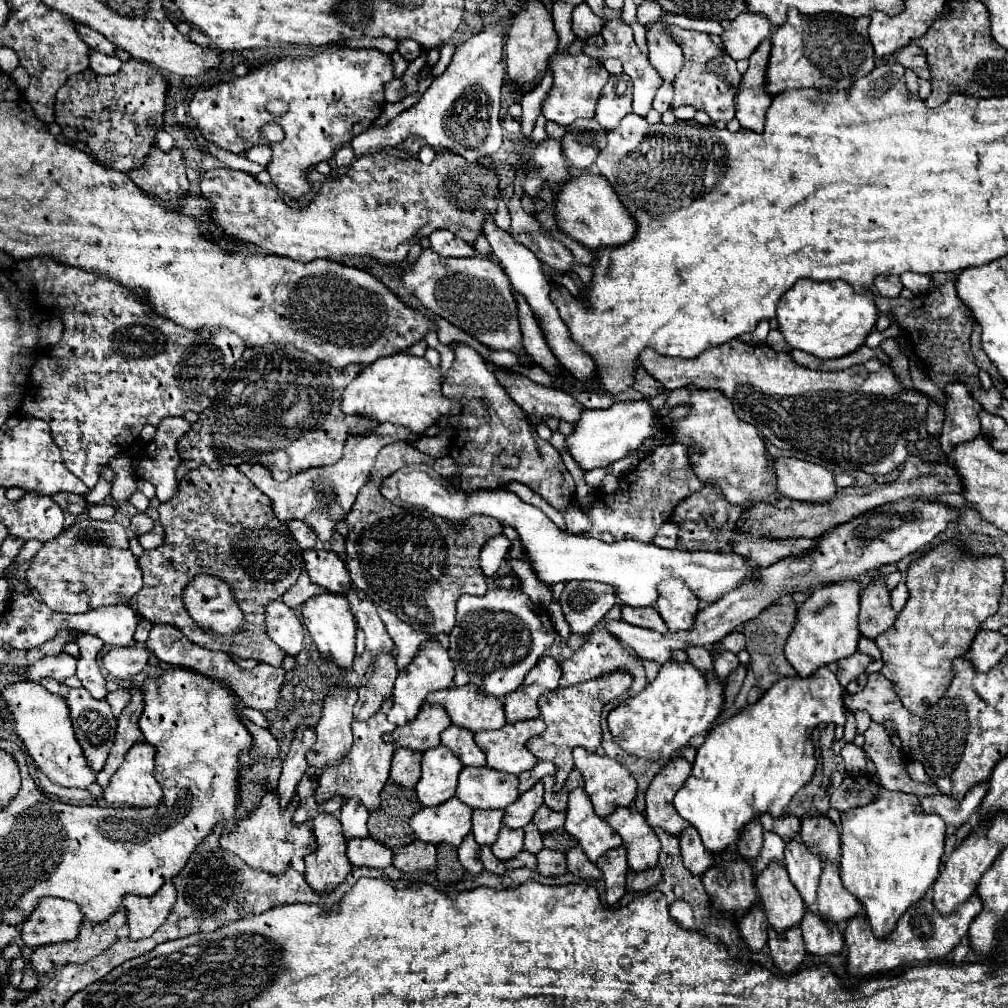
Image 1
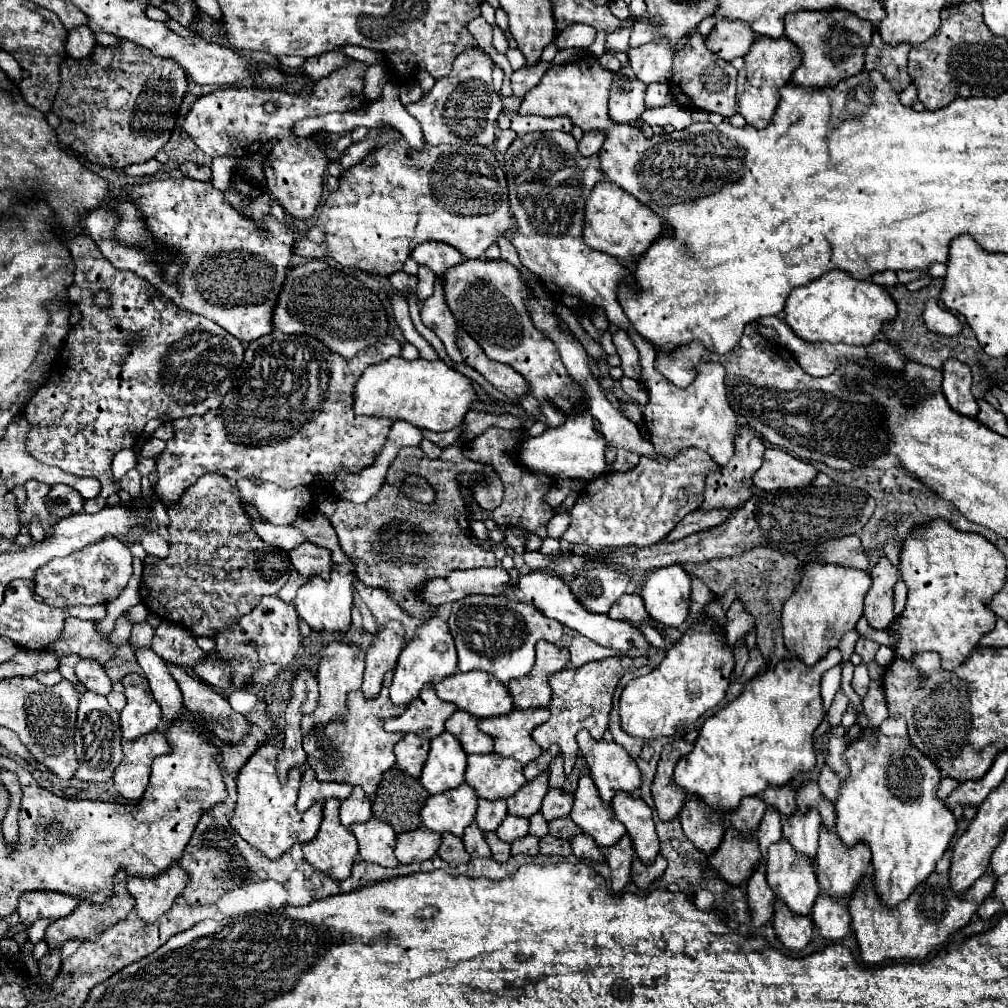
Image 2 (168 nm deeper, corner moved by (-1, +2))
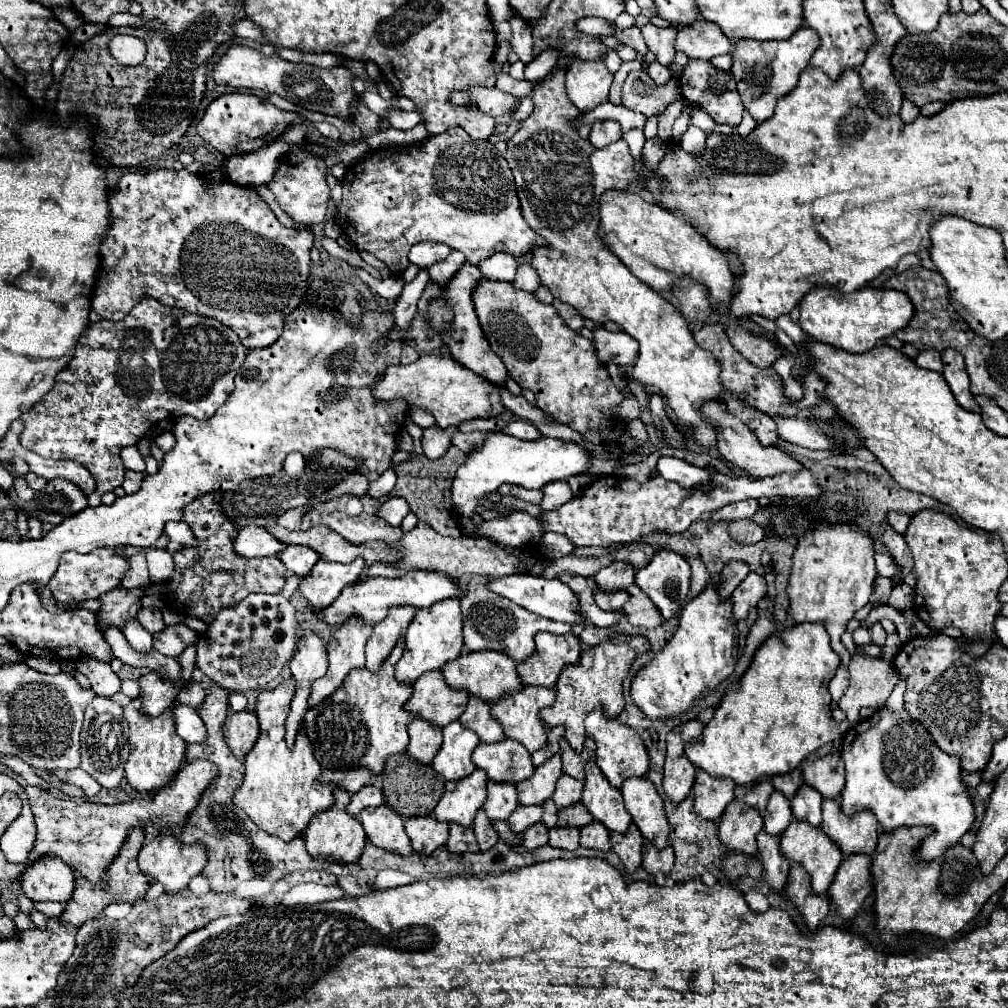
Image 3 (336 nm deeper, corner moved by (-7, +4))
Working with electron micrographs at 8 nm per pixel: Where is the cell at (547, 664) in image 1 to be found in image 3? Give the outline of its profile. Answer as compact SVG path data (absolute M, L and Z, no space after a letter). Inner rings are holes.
M537 633L533 657L517 665L517 673L523 685L553 687L563 667L575 665L581 657L579 637L573 633Z

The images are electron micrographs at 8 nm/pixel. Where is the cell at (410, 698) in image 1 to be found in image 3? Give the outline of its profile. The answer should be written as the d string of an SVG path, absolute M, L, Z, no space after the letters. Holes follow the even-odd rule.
M459 599L453 601L437 601L437 605L431 605L429 609L419 609L413 617L411 625L405 633L405 651L401 659L395 665L395 677L401 683L415 683L419 675L427 671L441 669L447 661L461 655L463 647L463 635L461 635L461 607Z

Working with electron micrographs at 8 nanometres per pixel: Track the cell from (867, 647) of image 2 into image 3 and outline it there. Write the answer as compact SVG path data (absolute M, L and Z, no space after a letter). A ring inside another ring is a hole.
M873 623L873 625L869 627L869 633L871 633L871 641L873 641L873 645L879 645L879 647L885 645L887 633L885 633L885 629L883 629L879 623Z

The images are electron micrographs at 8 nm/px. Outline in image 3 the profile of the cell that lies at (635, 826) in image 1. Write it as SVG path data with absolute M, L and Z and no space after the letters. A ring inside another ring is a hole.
M631 777L621 785L621 793L627 811L633 817L633 823L641 829L643 837L657 849L663 849L669 837L669 821L655 785L647 777Z

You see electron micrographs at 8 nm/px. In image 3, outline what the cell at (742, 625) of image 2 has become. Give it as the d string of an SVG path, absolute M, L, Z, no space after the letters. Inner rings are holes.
M749 573L743 583L735 589L731 601L733 601L733 617L735 619L745 619L749 609L753 605L757 605L763 597L767 595L767 585L765 585L765 577L759 573Z

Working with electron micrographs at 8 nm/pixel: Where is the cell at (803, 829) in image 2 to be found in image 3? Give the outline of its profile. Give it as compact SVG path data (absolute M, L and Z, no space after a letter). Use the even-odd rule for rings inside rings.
M801 785L801 789L795 793L791 801L791 809L793 809L795 819L807 821L811 825L819 825L821 823L821 803L823 803L821 793L817 793L809 785Z

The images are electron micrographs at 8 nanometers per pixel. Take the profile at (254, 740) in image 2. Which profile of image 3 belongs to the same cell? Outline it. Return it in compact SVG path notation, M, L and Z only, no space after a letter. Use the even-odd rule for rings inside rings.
M249 711L231 713L223 723L223 735L233 755L237 759L243 759L259 737L259 721L255 713L249 713Z

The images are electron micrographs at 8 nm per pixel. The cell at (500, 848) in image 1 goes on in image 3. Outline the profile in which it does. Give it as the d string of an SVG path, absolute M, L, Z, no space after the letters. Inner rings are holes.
M519 805L511 813L511 817L507 819L507 823L509 823L509 827L515 833L523 833L527 827L531 827L531 825L535 825L535 823L541 821L541 813L543 813L543 809L539 805L537 807L523 807L523 805Z

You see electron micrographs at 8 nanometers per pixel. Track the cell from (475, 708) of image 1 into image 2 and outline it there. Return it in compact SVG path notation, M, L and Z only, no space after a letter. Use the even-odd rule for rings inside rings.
M483 671L455 673L435 683L435 693L441 701L455 703L461 711L475 715L475 719L507 715L513 709L507 687Z

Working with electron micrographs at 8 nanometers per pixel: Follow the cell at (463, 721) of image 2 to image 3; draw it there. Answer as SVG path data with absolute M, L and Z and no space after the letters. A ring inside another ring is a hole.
M469 697L467 709L459 717L461 725L475 731L483 743L503 741L503 729L497 719L491 717L491 705L485 705L485 701L477 701L477 697Z

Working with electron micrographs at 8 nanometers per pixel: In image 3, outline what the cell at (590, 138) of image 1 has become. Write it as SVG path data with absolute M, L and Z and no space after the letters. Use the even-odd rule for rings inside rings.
M595 121L591 125L589 141L595 147L605 147L605 145L619 141L619 139L621 139L621 127L617 121Z

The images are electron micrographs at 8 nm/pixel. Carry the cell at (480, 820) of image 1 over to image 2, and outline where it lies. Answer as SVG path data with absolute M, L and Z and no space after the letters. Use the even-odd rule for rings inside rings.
M479 799L479 807L477 807L477 815L475 815L475 823L479 825L479 829L483 833L495 831L501 821L507 817L507 805L505 799L497 799L497 801L487 801L487 799Z

